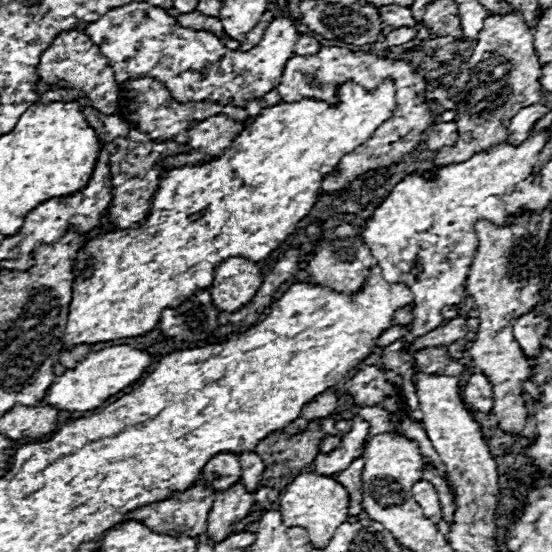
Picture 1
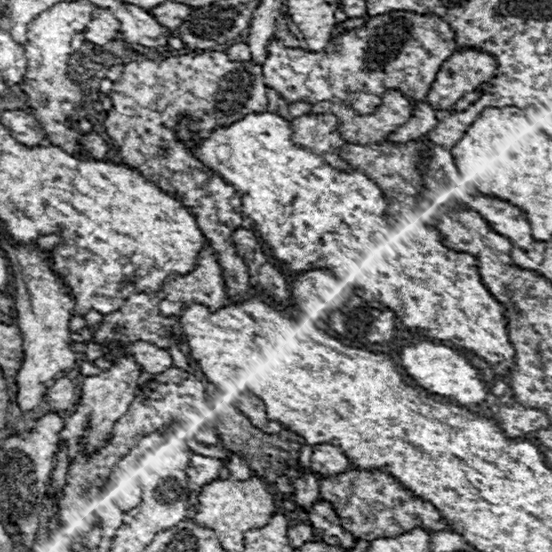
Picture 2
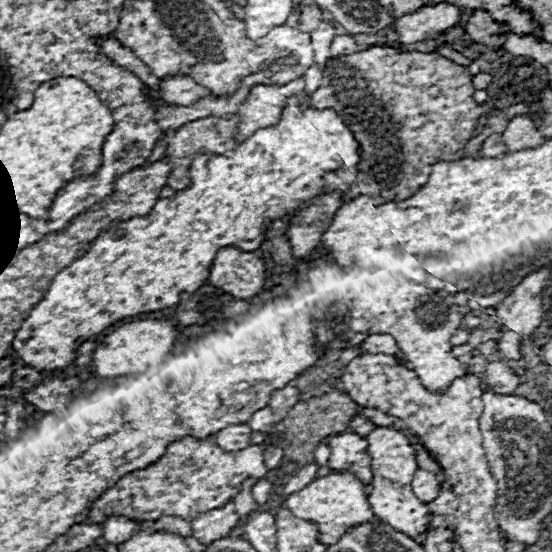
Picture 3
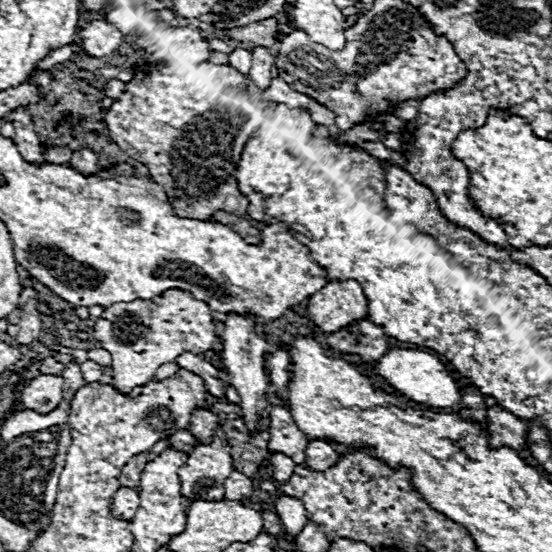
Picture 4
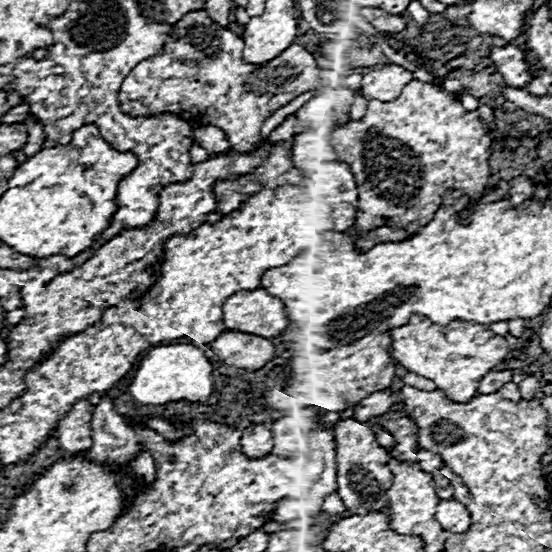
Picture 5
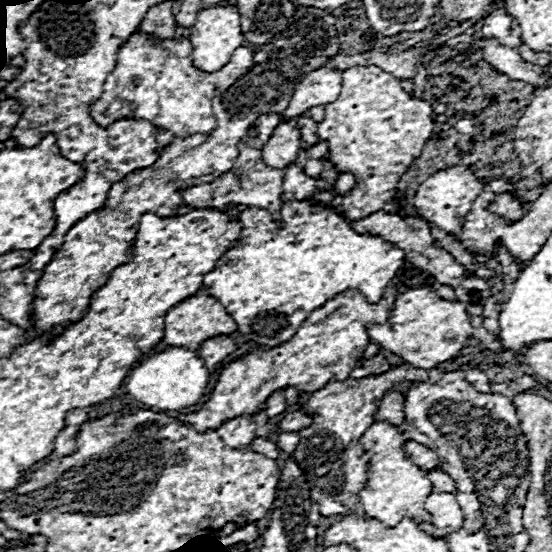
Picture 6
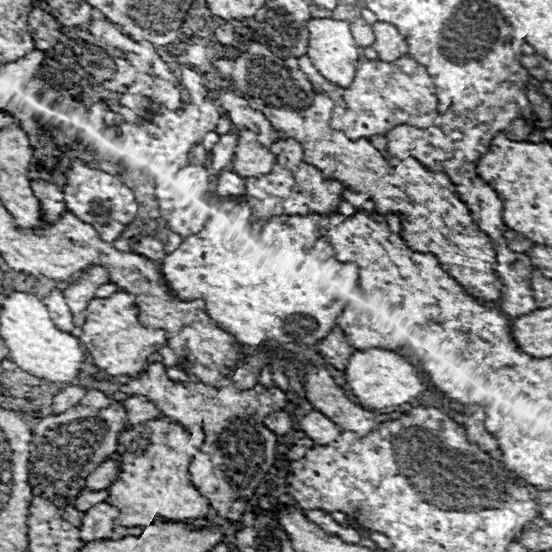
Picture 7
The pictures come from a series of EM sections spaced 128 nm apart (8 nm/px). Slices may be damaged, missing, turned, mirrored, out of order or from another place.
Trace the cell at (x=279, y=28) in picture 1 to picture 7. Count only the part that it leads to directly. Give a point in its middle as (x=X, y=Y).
(x=384, y=95)

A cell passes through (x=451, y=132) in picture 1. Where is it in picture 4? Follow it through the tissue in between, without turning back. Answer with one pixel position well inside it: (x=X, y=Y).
(x=85, y=161)

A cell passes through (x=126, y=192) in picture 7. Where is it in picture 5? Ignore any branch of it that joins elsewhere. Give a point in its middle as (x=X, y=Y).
(x=505, y=264)

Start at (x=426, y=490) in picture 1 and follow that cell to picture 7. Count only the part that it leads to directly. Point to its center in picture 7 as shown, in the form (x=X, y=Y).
(x=97, y=525)

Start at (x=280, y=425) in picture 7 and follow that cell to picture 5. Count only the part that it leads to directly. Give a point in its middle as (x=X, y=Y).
(x=379, y=404)

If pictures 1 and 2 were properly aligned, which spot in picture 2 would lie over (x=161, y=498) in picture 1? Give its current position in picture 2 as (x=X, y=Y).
(x=394, y=495)

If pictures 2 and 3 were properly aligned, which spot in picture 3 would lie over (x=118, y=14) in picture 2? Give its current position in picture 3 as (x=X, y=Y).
(x=464, y=6)

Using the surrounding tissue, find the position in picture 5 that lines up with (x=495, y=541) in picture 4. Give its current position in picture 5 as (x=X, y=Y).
(x=79, y=534)

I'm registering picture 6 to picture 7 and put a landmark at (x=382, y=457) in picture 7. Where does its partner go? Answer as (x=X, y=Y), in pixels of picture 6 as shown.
(x=178, y=462)

